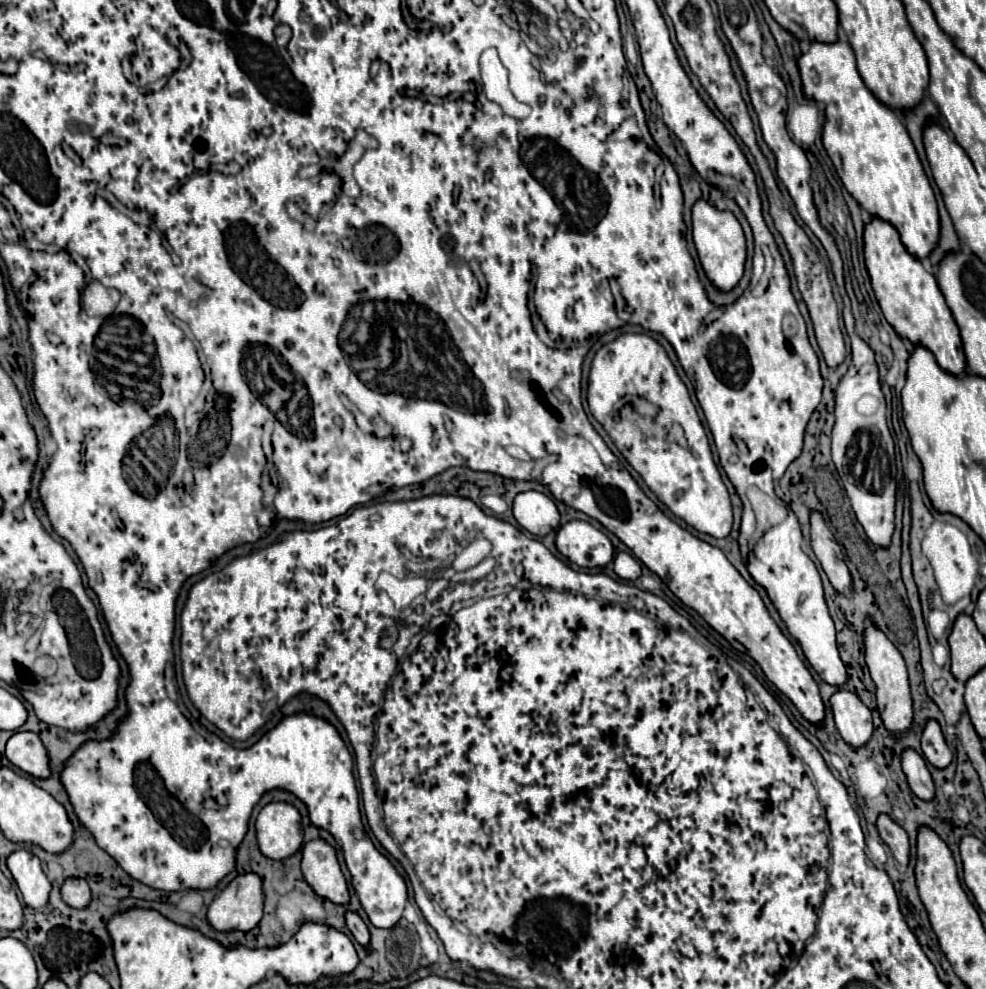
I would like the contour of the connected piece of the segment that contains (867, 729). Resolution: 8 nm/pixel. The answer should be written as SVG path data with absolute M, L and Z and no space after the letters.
M837 691L831 697L831 709L837 731L841 733L847 745L859 749L871 739L873 735L871 711L861 703L861 699L855 693Z

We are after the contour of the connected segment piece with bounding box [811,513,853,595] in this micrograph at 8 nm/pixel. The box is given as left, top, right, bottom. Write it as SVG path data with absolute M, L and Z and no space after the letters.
M819 513L811 515L811 547L817 555L823 571L827 573L831 585L835 587L835 591L841 595L851 593L853 579L851 579L851 573L845 565L843 551L837 545L831 529L827 527L827 523L823 521L823 517Z

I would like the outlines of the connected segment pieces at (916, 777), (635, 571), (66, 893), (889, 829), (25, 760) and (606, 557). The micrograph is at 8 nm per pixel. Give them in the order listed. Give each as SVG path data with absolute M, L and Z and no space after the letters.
M907 749L901 755L901 759L903 759L903 771L907 775L911 791L923 801L933 801L935 799L935 783L931 779L925 759L919 753L915 753L913 749Z
M619 553L615 557L615 573L625 581L635 581L641 577L641 565L633 555Z
M67 879L61 887L63 901L75 909L87 907L91 903L91 889L85 879Z
M879 815L877 819L877 829L881 839L889 845L893 857L897 859L897 863L901 865L909 865L911 859L911 845L909 845L909 835L905 833L903 827L899 827L891 817L887 815Z
M19 731L7 741L5 757L17 765L21 771L29 773L31 777L37 779L47 779L51 775L49 767L49 755L47 749L43 747L41 739L35 733L29 731Z
M567 521L559 527L555 537L557 551L565 555L571 563L593 569L605 567L613 559L613 545L605 533L595 529L587 521Z

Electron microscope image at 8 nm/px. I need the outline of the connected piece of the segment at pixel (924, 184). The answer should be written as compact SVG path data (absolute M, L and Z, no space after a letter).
M811 41L809 49L797 59L797 67L803 95L825 105L823 147L845 189L869 215L889 221L899 231L911 255L917 259L927 257L939 237L939 215L933 189L929 187L929 179L905 125L859 77L851 45L843 41Z

